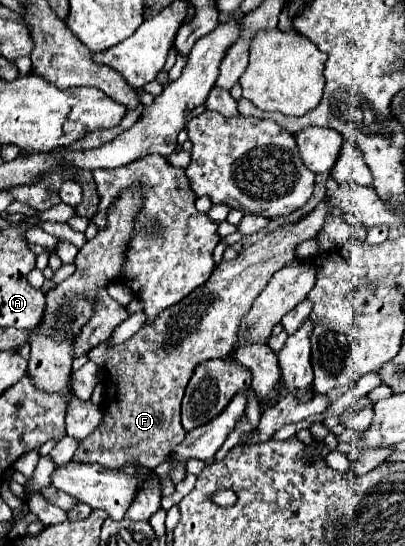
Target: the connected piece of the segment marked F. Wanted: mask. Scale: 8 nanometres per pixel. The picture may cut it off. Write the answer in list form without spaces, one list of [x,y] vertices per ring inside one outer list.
[[[324,198],[300,222],[280,226],[240,252],[236,260],[216,266],[206,284],[194,290],[194,294],[188,294],[178,306],[166,310],[154,326],[144,326],[122,346],[108,346],[104,342],[90,350],[90,362],[106,364],[106,418],[90,438],[82,440],[74,460],[98,462],[104,468],[120,468],[128,460],[138,460],[144,466],[156,468],[168,458],[186,438],[180,420],[180,402],[192,370],[204,360],[232,354],[242,318],[250,312],[252,302],[268,286],[274,272],[288,262],[296,262],[298,244],[316,238],[324,228],[326,216],[340,214],[344,214],[342,208],[338,210],[338,206],[332,206]]]

